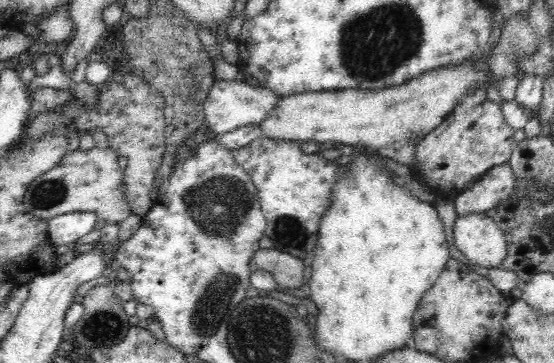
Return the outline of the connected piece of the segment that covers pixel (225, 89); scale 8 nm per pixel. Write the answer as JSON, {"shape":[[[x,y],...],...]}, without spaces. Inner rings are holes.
{"shape":[[[215,80],[203,103],[207,125],[215,135],[222,136],[248,124],[259,124],[276,108],[282,97],[265,87],[250,87],[247,82]]]}

